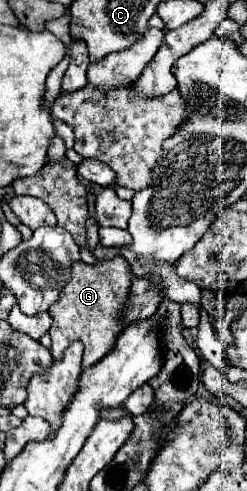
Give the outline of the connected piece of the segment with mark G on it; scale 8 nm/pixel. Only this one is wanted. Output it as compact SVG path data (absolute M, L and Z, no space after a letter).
M122 255L112 259L98 259L94 265L88 265L80 259L74 261L70 281L60 291L60 299L48 309L50 317L54 319L48 331L52 337L52 357L60 359L62 351L74 339L80 339L84 343L84 367L98 363L98 359L102 359L102 355L108 353L116 343L114 315L118 315L118 303L126 299L126 289L130 289L130 283L130 265Z

